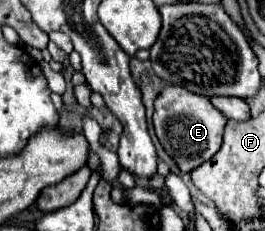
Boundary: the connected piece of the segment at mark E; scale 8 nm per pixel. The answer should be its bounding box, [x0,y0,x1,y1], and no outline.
[153,85,227,173]

